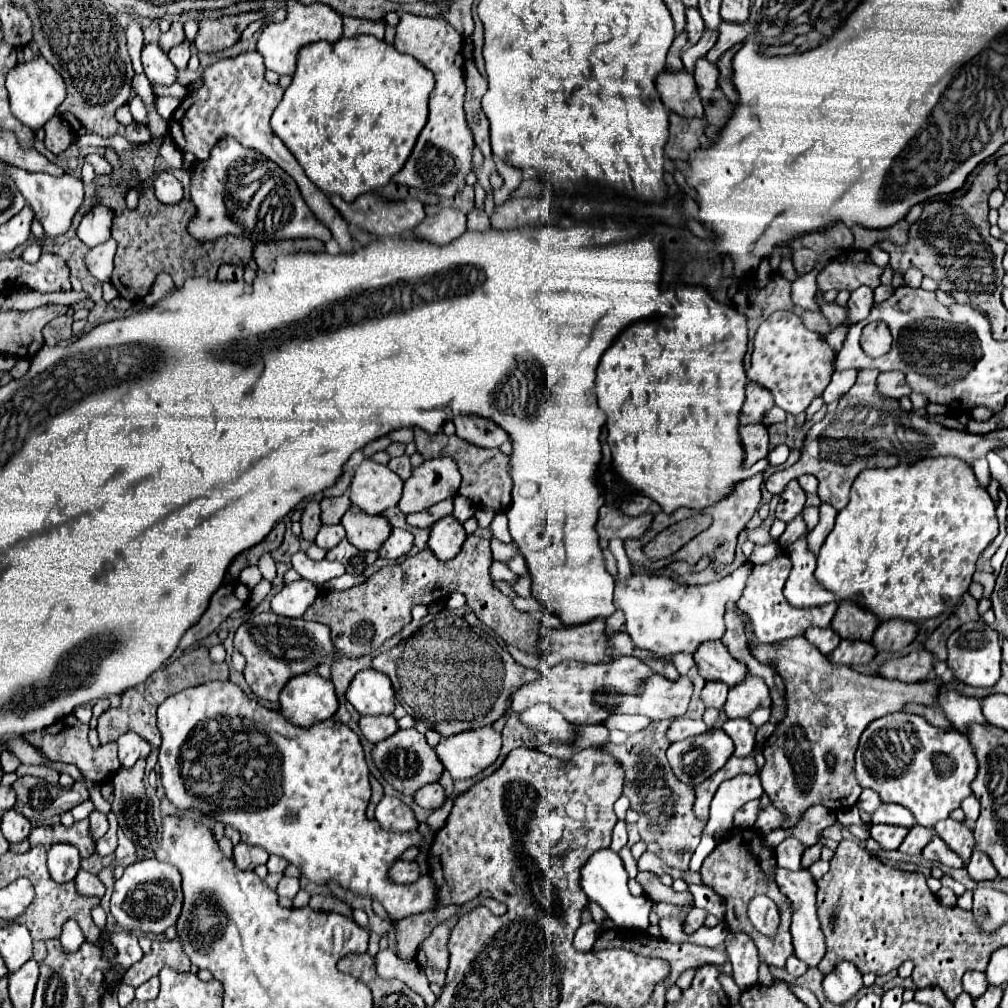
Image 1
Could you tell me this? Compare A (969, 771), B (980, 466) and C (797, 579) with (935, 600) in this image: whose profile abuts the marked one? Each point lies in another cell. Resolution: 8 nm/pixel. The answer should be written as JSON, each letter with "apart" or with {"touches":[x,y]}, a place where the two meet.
{"A":"apart","B":{"touches":[976,476]},"C":{"touches":[820,582]}}

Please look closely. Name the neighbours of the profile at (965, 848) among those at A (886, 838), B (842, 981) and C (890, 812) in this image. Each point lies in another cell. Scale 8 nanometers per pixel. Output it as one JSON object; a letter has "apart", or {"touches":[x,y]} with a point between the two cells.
{"A":"apart","B":"apart","C":"apart"}

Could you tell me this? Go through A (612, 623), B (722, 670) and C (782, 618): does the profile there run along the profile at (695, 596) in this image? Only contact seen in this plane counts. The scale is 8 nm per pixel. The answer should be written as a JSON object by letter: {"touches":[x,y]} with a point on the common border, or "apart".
{"A":{"touches":[624,617]},"B":{"touches":[706,642]},"C":{"touches":[744,585]}}

